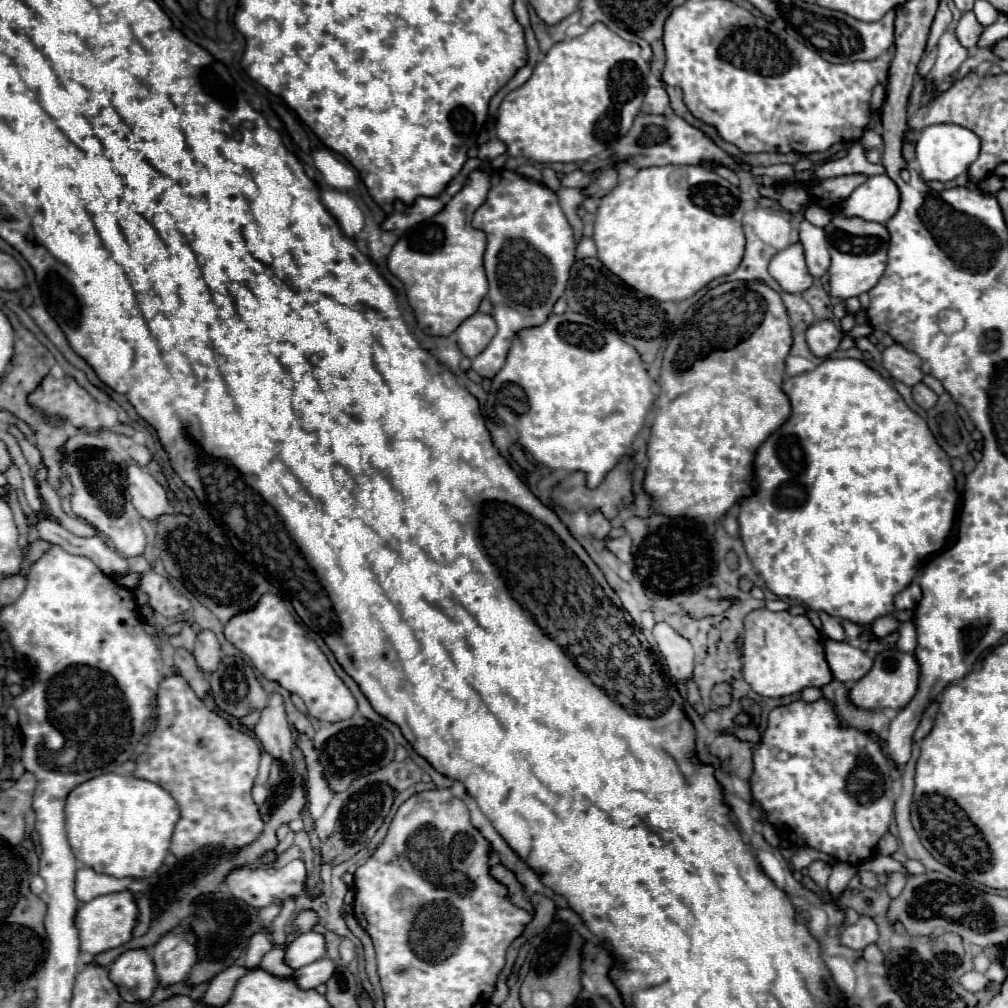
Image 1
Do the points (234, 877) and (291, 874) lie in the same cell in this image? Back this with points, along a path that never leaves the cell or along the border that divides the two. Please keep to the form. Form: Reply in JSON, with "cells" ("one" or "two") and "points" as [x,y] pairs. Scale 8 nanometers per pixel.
{"cells":"one","points":[[262,878]]}

